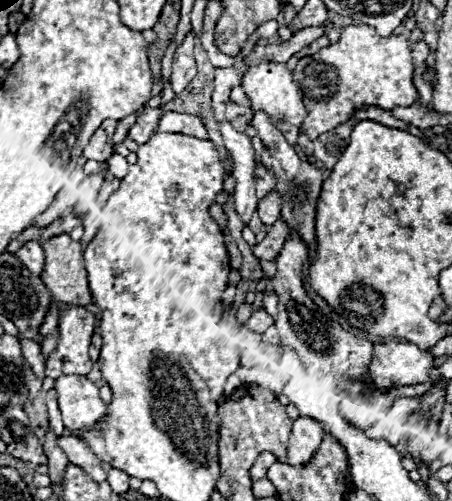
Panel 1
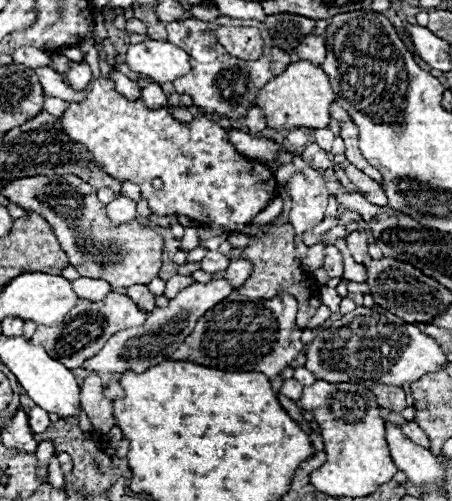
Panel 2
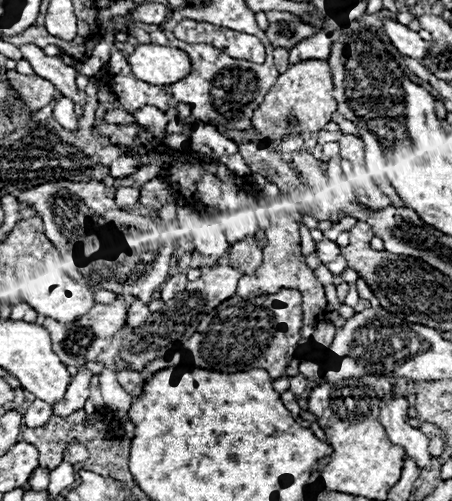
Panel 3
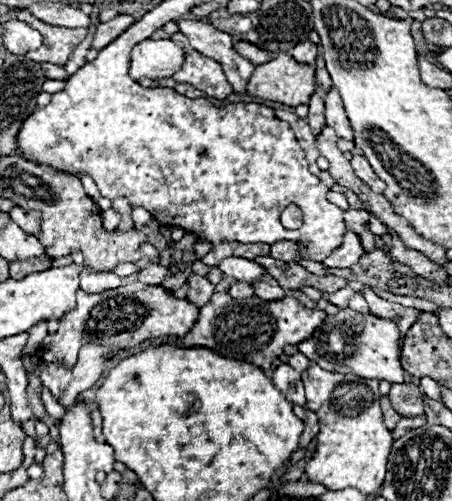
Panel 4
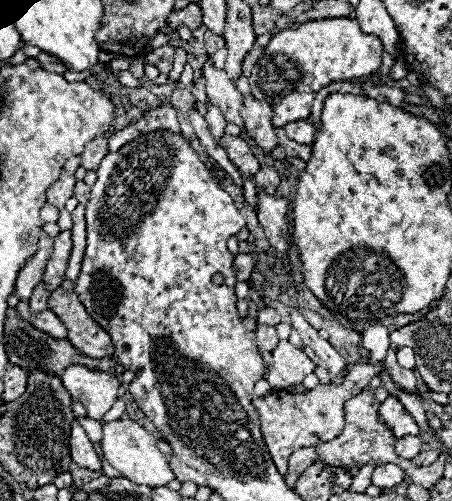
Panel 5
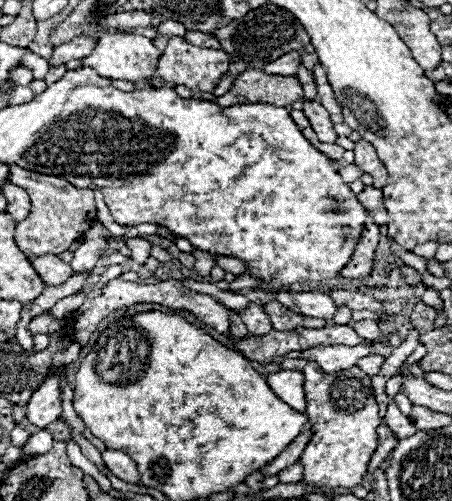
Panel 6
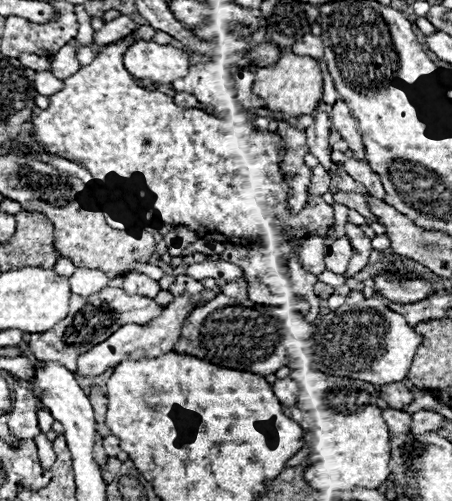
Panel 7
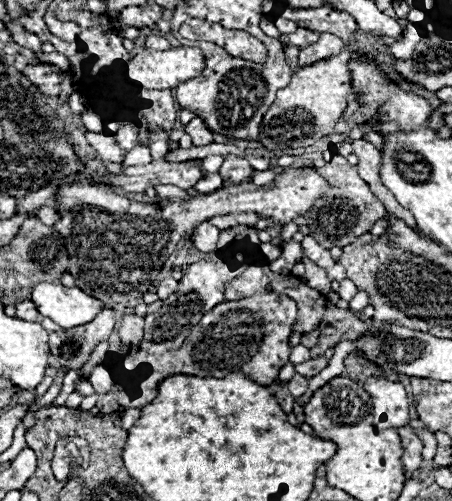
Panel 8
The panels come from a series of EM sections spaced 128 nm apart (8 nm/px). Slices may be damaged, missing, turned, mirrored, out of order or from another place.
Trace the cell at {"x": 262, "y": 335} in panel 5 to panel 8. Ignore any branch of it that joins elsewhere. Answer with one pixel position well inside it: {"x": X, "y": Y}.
{"x": 131, "y": 331}

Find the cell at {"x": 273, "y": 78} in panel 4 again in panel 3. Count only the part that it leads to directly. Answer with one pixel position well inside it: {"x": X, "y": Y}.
{"x": 303, "y": 102}

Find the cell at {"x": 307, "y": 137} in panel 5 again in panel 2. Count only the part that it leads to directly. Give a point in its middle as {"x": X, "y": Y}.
{"x": 293, "y": 390}

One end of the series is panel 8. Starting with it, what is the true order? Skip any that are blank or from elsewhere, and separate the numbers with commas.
8, 3, 2, 7, 4, 1, 6, 5

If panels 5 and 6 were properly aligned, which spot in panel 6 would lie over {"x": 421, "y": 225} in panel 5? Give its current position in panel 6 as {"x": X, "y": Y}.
{"x": 128, "y": 423}

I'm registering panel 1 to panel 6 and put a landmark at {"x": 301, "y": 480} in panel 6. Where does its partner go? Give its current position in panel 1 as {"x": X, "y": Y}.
{"x": 417, "y": 104}

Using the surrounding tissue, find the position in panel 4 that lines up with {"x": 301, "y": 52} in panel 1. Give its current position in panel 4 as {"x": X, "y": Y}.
{"x": 383, "y": 388}

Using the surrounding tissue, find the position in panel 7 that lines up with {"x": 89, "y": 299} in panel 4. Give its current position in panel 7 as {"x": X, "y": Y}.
{"x": 81, "y": 298}

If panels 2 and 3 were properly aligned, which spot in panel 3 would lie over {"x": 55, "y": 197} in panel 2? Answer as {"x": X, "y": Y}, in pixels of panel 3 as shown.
{"x": 51, "y": 199}

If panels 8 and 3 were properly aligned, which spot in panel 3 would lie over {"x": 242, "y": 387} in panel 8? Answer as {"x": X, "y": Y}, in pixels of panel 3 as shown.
{"x": 246, "y": 385}

